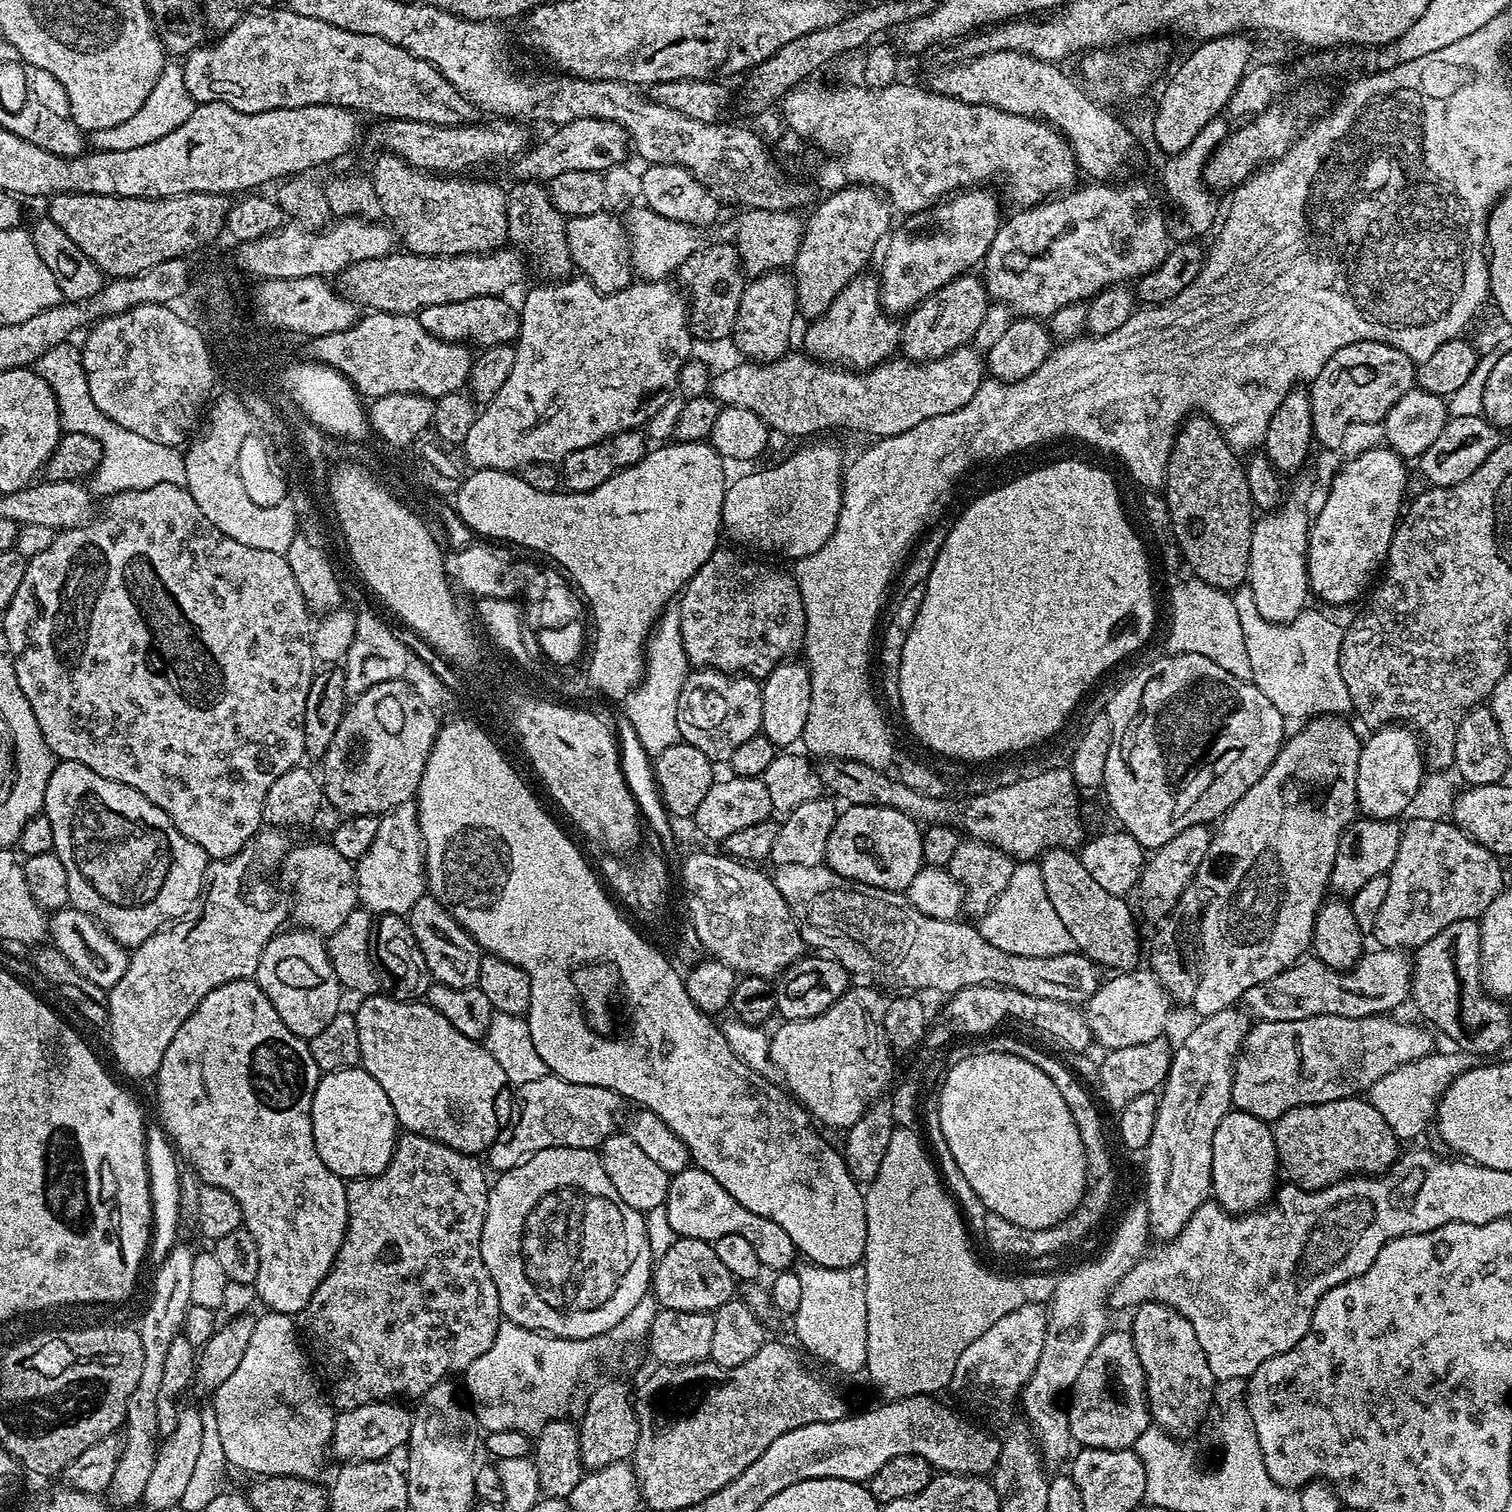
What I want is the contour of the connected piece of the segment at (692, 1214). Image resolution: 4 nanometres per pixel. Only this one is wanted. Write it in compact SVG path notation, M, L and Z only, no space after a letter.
M689 1166L675 1173L669 1179L668 1193L664 1199L663 1208L666 1219L670 1222L670 1230L679 1238L694 1238L695 1240L714 1241L722 1234L742 1234L754 1251L758 1253L758 1262L765 1269L788 1270L798 1260L798 1253L794 1242L790 1242L790 1234L778 1226L778 1222L770 1222L770 1218L762 1218L762 1214L754 1214L746 1210L742 1202L730 1198L722 1186L718 1186L715 1178L710 1178L706 1170Z

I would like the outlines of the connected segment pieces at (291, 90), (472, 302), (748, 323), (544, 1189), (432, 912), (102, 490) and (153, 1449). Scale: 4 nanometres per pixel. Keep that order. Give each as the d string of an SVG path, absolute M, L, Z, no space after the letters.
M287 6L273 7L271 10L256 10L248 13L236 23L231 30L216 38L216 42L208 42L189 52L183 59L183 81L186 90L190 91L192 99L197 103L209 104L210 102L222 101L223 104L233 106L243 113L258 113L275 108L297 108L298 106L314 106L315 104L333 104L350 108L357 114L369 112L372 118L387 118L390 120L413 120L414 122L430 122L442 126L456 126L457 124L471 124L477 119L478 108L465 96L458 94L446 78L430 62L402 50L402 46L394 46L394 42L386 42L386 38L378 38L374 34L354 34L350 30L342 30L338 26L330 26L330 22L318 22L318 18L306 18L306 14L293 12Z
M479 296L466 298L466 302L442 302L438 306L426 306L419 312L418 319L422 330L426 330L434 338L455 344L467 342L481 349L492 348L496 344L512 344L520 334L517 305L512 305L504 296Z
M783 271L767 272L747 281L738 302L737 317L730 340L754 362L776 360L791 347L792 328L798 318L796 307L796 288L792 278Z
M591 1148L542 1150L523 1160L517 1168L501 1172L495 1178L496 1184L494 1180L488 1194L488 1208L484 1212L485 1224L482 1226L481 1236L482 1262L492 1264L492 1260L496 1260L496 1268L524 1268L524 1264L528 1264L528 1276L524 1276L524 1272L500 1272L500 1276L496 1276L494 1282L500 1304L532 1304L532 1308L500 1308L500 1315L507 1323L517 1324L535 1332L546 1332L549 1336L561 1336L582 1342L591 1336L605 1335L614 1326L618 1326L618 1322L622 1322L622 1318L626 1318L626 1314L630 1314L630 1310L634 1310L634 1306L638 1306L638 1302L642 1302L642 1298L649 1295L654 1257L650 1250L650 1242L646 1238L645 1213L634 1210L634 1206L626 1206L626 1202L622 1202L618 1190L614 1190L610 1178L606 1178L606 1170L602 1170L599 1151Z
M426 894L414 902L407 917L410 930L414 934L414 942L418 942L418 950L422 950L422 958L426 958L428 973L437 984L454 986L455 988L475 988L480 973L482 949L459 922L432 895Z
M65 342L54 346L38 361L38 371L58 402L60 422L64 432L90 434L90 438L98 438L98 446L102 446L102 462L91 476L87 477L86 487L93 497L107 498L118 492L130 490L146 490L150 486L163 484L185 485L186 466L185 453L179 447L150 442L150 438L142 438L134 434L134 430L126 430L112 422L98 410L94 398L90 396L90 386L86 380L86 370L80 361L79 351L71 343Z
M175 1246L169 1257L155 1269L156 1277L152 1280L152 1297L148 1300L148 1309L138 1323L140 1341L142 1342L142 1378L138 1378L138 1386L134 1386L134 1394L130 1394L130 1402L126 1410L126 1418L122 1425L122 1454L118 1458L118 1467L114 1470L114 1478L110 1478L106 1496L113 1505L128 1508L131 1504L139 1505L144 1499L146 1481L154 1471L154 1462L158 1451L158 1389L162 1386L162 1369L166 1363L166 1354L174 1342L176 1335L184 1326L184 1315L191 1305L190 1277L193 1273L193 1249Z

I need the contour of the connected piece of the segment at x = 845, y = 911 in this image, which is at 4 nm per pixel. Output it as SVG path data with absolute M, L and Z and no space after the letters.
M826 864L776 866L772 877L789 910L789 917L799 930L805 945L830 955L851 974L876 976L898 980L910 990L936 990L951 996L970 985L991 984L1016 989L1024 994L1064 1001L1075 1006L1085 1005L1100 985L1099 967L1082 953L1070 951L1066 955L1012 955L998 950L981 937L979 929L963 920L929 918L916 910L899 891L888 890L840 876Z

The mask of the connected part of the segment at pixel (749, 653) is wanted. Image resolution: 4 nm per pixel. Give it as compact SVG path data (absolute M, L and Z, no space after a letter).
M717 549L702 562L702 566L690 578L678 596L682 646L693 669L713 668L719 672L763 678L769 676L779 664L801 651L806 634L806 610L802 606L802 594L795 579L776 568L762 564L738 565L734 552Z

